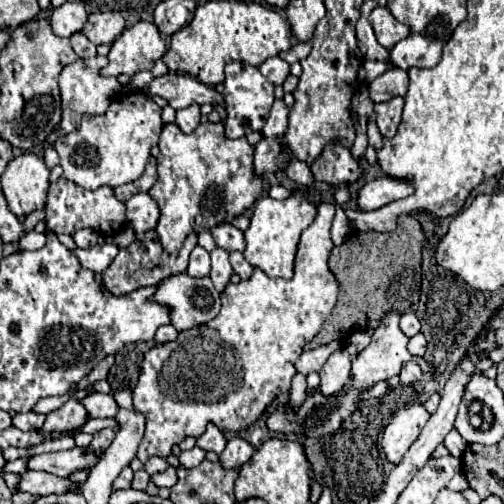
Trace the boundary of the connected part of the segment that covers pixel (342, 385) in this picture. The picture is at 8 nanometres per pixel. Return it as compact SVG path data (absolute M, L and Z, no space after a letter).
M338 348L328 362L320 370L320 392L324 396L336 396L346 394L352 382L352 356L346 352L346 348Z

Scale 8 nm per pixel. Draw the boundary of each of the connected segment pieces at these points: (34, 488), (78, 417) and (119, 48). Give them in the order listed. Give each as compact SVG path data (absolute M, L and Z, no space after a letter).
M22 472L18 482L18 492L28 492L34 496L64 494L68 490L68 478L58 478L44 472Z
M68 400L58 410L46 414L46 420L42 424L42 432L64 432L64 430L76 430L84 424L84 406L80 406L76 400Z
M138 22L124 30L110 46L108 64L100 70L102 76L136 74L140 70L152 70L154 62L166 52L166 44L160 32L150 22Z

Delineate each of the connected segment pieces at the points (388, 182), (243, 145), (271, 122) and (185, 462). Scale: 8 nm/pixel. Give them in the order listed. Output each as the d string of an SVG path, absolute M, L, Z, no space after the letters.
M382 176L360 188L356 196L356 204L360 210L378 210L380 206L386 206L388 202L406 198L410 194L412 194L412 186L408 182Z
M174 122L166 124L158 146L158 182L148 194L160 208L156 234L168 254L176 254L188 234L232 222L236 216L244 214L262 192L262 176L254 172L252 164L254 146L248 144L246 136L236 140L228 138L222 122L202 122L190 134L184 134Z
M276 100L272 106L272 112L266 120L266 126L262 128L262 134L268 138L280 138L288 130L288 106L282 100Z
M194 446L190 452L180 452L178 462L180 462L180 466L184 466L184 468L196 468L196 466L204 460L204 456L206 456L206 452L204 452L202 448Z

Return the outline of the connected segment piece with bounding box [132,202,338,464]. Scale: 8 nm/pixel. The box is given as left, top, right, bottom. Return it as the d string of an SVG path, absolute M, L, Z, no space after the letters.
M322 202L322 204L318 206L318 214L316 214L314 222L312 222L312 224L302 232L302 236L300 236L298 252L296 252L296 262L294 262L294 276L292 276L290 280L284 280L284 278L274 280L274 278L266 276L260 268L254 268L254 272L252 272L252 276L250 276L248 280L240 280L238 284L228 284L228 286L224 288L224 292L220 294L220 296L222 296L222 310L220 310L220 314L218 314L216 318L212 318L210 322L198 326L196 330L192 330L192 328L190 328L190 330L184 330L184 332L178 334L178 338L176 338L174 342L158 344L158 346L150 348L150 350L144 354L144 362L142 362L142 370L140 370L140 380L138 380L138 384L136 384L134 392L132 392L132 398L134 398L134 406L132 406L132 408L134 408L136 412L142 412L144 418L146 418L144 438L142 438L140 446L138 446L138 460L140 460L142 464L144 464L150 456L168 456L168 452L172 450L172 446L174 446L174 444L180 444L186 436L194 436L194 438L202 436L208 424L216 424L222 432L240 432L240 430L246 430L246 428L250 428L250 426L264 414L264 410L268 408L268 404L270 404L278 394L284 394L284 392L290 390L290 380L292 380L292 376L296 374L294 364L296 364L298 356L302 354L302 348L320 332L322 324L324 324L326 318L330 316L332 308L336 306L336 298L338 298L338 280L334 278L334 274L332 274L330 268L328 268L328 256L330 256L330 250L332 250L332 246L334 246L332 240L330 240L330 226L332 226L332 220L334 220L334 212L336 212L336 210L334 210L334 204L332 204L332 202Z

